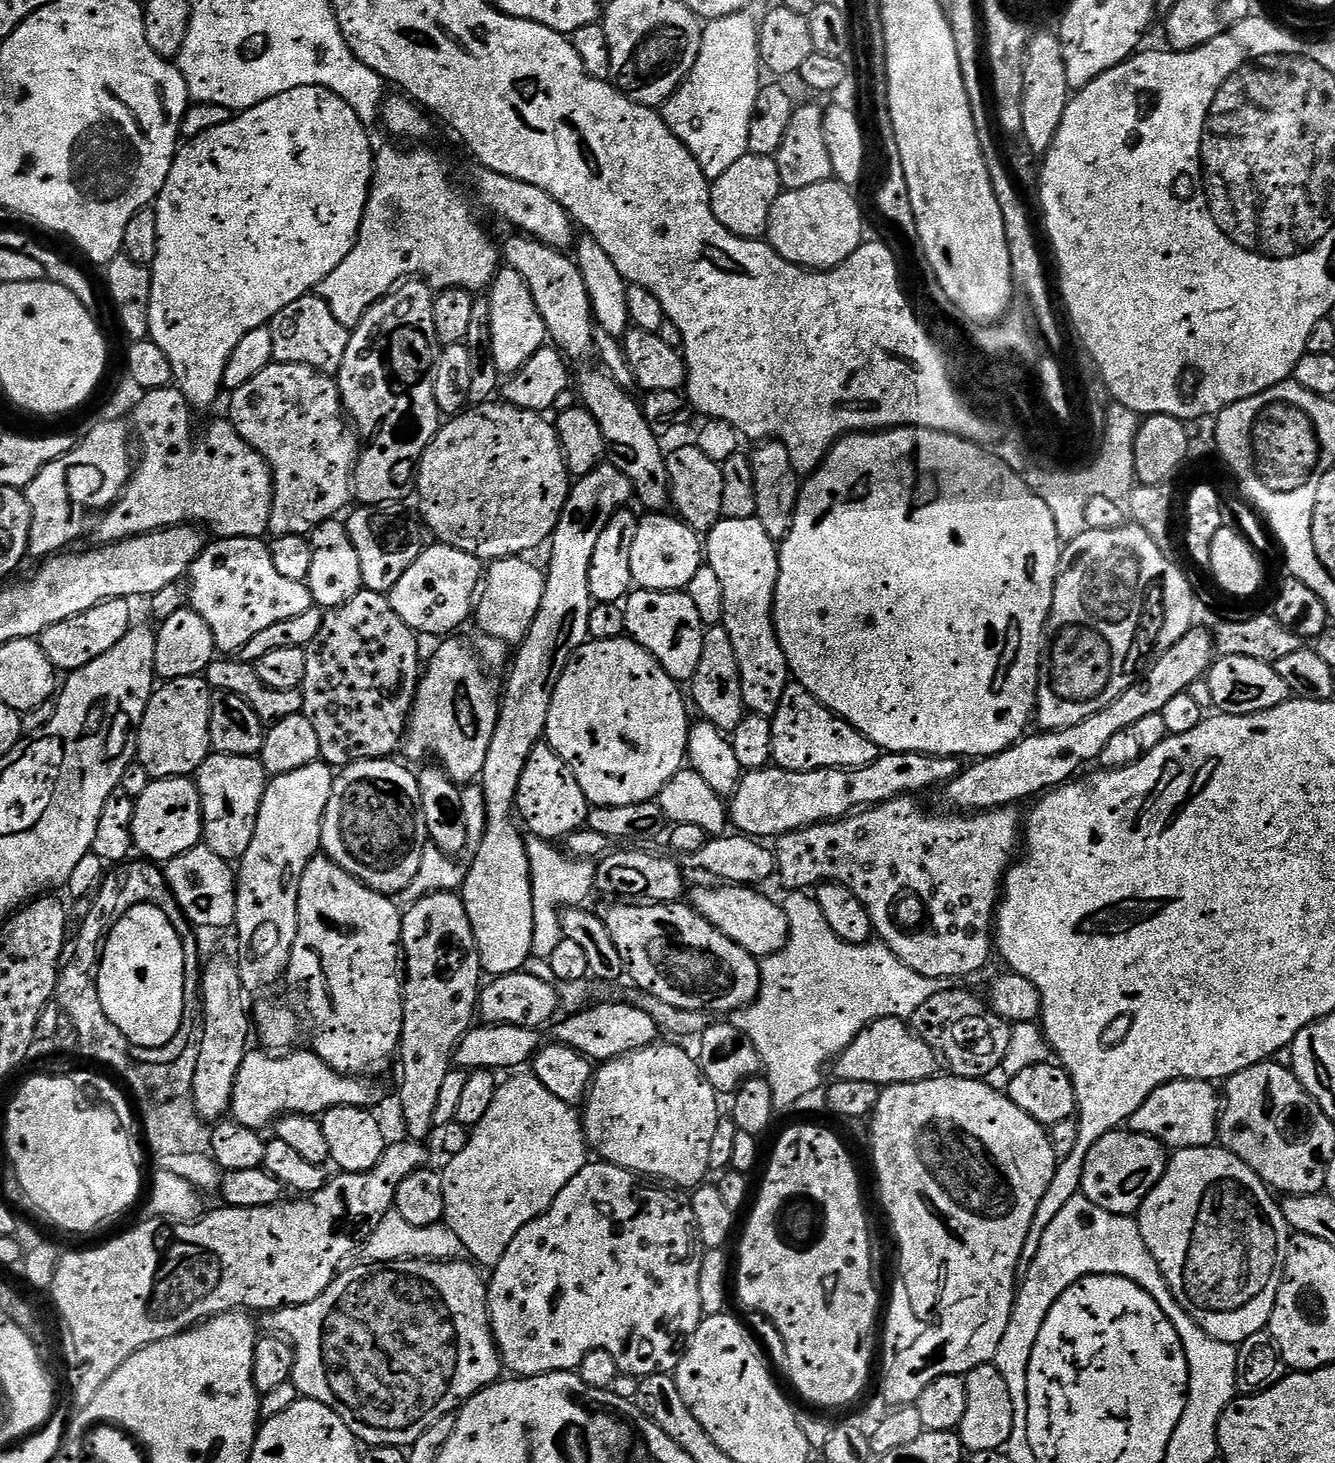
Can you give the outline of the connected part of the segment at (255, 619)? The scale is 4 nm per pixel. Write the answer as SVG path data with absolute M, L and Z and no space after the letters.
M230 536L216 538L205 547L203 554L190 569L190 587L188 604L198 615L206 620L213 631L217 653L238 654L254 634L274 626L274 622L286 622L286 618L298 618L313 608L312 595L305 582L294 582L294 578L285 578L274 567L271 547L263 539L255 536Z

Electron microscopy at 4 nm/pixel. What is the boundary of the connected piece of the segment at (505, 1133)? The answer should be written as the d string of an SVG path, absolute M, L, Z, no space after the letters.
M524 1074L509 1075L512 1077L505 1084L503 1081L497 1087L494 1094L494 1102L490 1102L490 1110L486 1110L486 1115L482 1117L482 1122L478 1122L471 1129L466 1142L466 1150L462 1150L462 1154L451 1157L447 1161L448 1165L442 1168L444 1177L442 1182L442 1194L444 1195L443 1223L447 1224L450 1230L454 1230L454 1234L458 1234L465 1253L469 1257L472 1255L473 1258L471 1257L471 1259L477 1265L488 1264L487 1266L494 1266L497 1264L502 1258L502 1254L506 1254L506 1250L510 1246L512 1239L518 1234L518 1230L522 1230L532 1220L543 1216L558 1198L558 1194L570 1182L570 1178L577 1176L590 1163L590 1149L588 1140L584 1137L584 1122L581 1113L573 1105L562 1102L562 1098L554 1098L554 1094L550 1094L550 1090L546 1090L546 1086L542 1086L542 1082L538 1082L538 1078L534 1074L527 1074L528 1076L520 1075Z

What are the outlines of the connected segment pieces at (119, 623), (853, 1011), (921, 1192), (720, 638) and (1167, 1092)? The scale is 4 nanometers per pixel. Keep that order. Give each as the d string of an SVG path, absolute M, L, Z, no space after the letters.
M127 599L107 600L74 618L66 618L66 622L58 622L50 626L39 636L42 650L46 650L46 658L61 673L71 674L82 666L94 662L94 658L102 658L106 650L114 650L122 638L134 627L132 608Z
M792 890L787 895L782 900L782 907L788 915L790 926L788 945L778 954L763 957L759 994L748 1007L730 1016L730 1023L739 1032L744 1032L750 1042L754 1042L760 1055L763 1075L773 1091L773 1106L780 1114L794 1107L799 1100L806 1099L811 1092L821 1091L825 1083L824 1067L828 1063L829 1067L839 1058L850 1046L850 1042L862 1034L864 1028L869 1028L876 1020L887 1016L907 1021L914 1010L918 1010L918 1006L923 1006L930 997L942 990L941 981L931 980L910 970L910 966L900 961L887 944L848 944L838 938L838 934L830 930L830 922L826 922L815 895L804 890Z
M933 1078L931 1080L923 1080L922 1082L914 1082L913 1084L890 1084L881 1091L876 1108L872 1111L870 1123L872 1123L872 1164L876 1167L876 1180L880 1183L880 1200L884 1203L884 1212L888 1215L888 1220L892 1223L892 1232L896 1235L896 1240L900 1243L900 1261L898 1267L903 1272L908 1272L908 1292L912 1292L912 1304L916 1307L916 1312L922 1317L925 1327L919 1333L920 1336L913 1342L909 1348L896 1348L893 1352L888 1352L884 1356L884 1377L880 1380L880 1392L884 1395L884 1400L888 1406L912 1406L915 1405L916 1399L922 1394L922 1390L926 1390L926 1386L930 1386L930 1382L934 1382L934 1378L942 1378L943 1376L964 1376L970 1370L974 1370L983 1364L990 1364L995 1361L996 1351L1002 1342L1002 1334L1006 1334L1006 1326L1010 1326L1010 1318L1012 1317L1012 1307L1016 1304L1016 1293L1018 1291L1018 1272L1016 1276L1016 1268L1021 1267L1020 1255L1026 1246L1026 1234L1030 1234L1030 1222L1034 1222L1034 1214L1038 1210L1038 1202L1042 1198L1042 1194L1046 1194L1046 1189L1050 1187L1050 1182L1056 1173L1056 1165L1058 1157L1052 1149L1052 1141L1049 1133L1046 1131L1045 1125L1040 1124L1030 1114L1026 1114L1026 1110L1022 1110L1017 1106L1011 1098L1003 1091L1000 1092L996 1088L991 1088L988 1082L984 1080L962 1080L959 1078L947 1078L948 1080L940 1080L941 1078Z
M712 626L705 631L702 658L698 658L698 670L692 675L690 687L690 700L694 708L696 703L697 710L701 712L699 715L709 720L715 728L719 728L725 734L731 734L738 722L742 722L746 709L742 698L738 658L734 654L734 642L730 642L730 634L722 626Z
M1171 1080L1166 1082L1162 1086L1158 1086L1158 1090L1154 1090L1154 1094L1150 1094L1150 1098L1146 1098L1146 1102L1142 1102L1142 1106L1138 1106L1138 1110L1134 1110L1134 1114L1128 1119L1126 1125L1127 1131L1159 1140L1168 1150L1206 1148L1215 1145L1218 1140L1222 1111L1222 1096L1219 1091L1216 1093L1216 1088L1217 1085L1211 1080Z

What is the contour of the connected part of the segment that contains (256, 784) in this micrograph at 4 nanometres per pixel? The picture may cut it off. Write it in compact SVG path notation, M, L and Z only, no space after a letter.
M218 752L204 759L194 779L200 792L204 819L202 842L214 850L218 858L229 862L239 861L254 838L258 810L266 787L264 765L254 756L227 756Z

